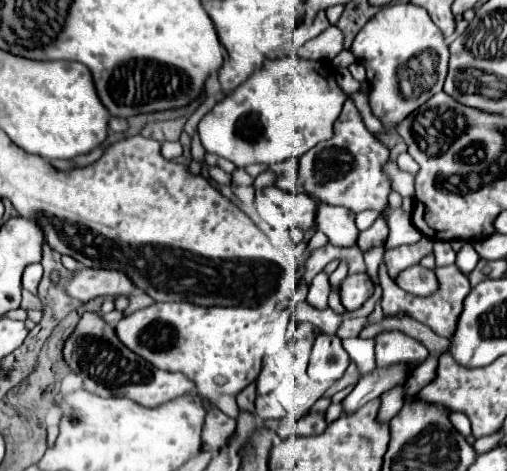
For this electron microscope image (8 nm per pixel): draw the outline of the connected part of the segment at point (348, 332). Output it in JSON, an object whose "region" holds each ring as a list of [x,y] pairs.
{"region":[[[350,317],[344,319],[336,331],[336,335],[340,339],[348,339],[348,337],[358,337],[358,333],[368,325],[368,317]]]}

